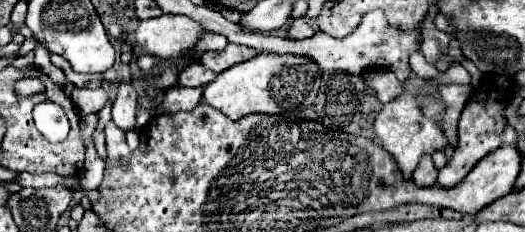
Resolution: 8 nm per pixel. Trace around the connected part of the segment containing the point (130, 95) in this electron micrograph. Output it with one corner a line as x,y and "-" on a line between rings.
130,83
120,85
118,95
114,99
114,107
112,107
112,121
122,129
122,131
130,131
134,129
136,123
136,91

